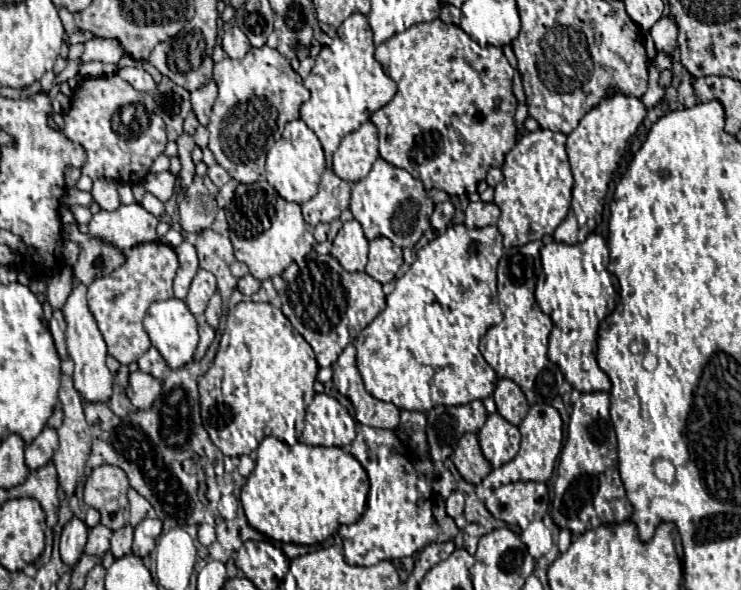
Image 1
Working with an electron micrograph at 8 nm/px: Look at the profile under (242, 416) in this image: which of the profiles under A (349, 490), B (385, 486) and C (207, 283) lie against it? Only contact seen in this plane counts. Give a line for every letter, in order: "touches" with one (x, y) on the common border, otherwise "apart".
A: touches (277, 439)
B: apart
C: apart

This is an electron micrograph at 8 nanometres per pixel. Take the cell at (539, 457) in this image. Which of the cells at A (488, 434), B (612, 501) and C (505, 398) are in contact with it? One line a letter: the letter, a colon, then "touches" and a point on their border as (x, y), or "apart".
A: touches (515, 454)
B: touches (561, 450)
C: touches (524, 417)

